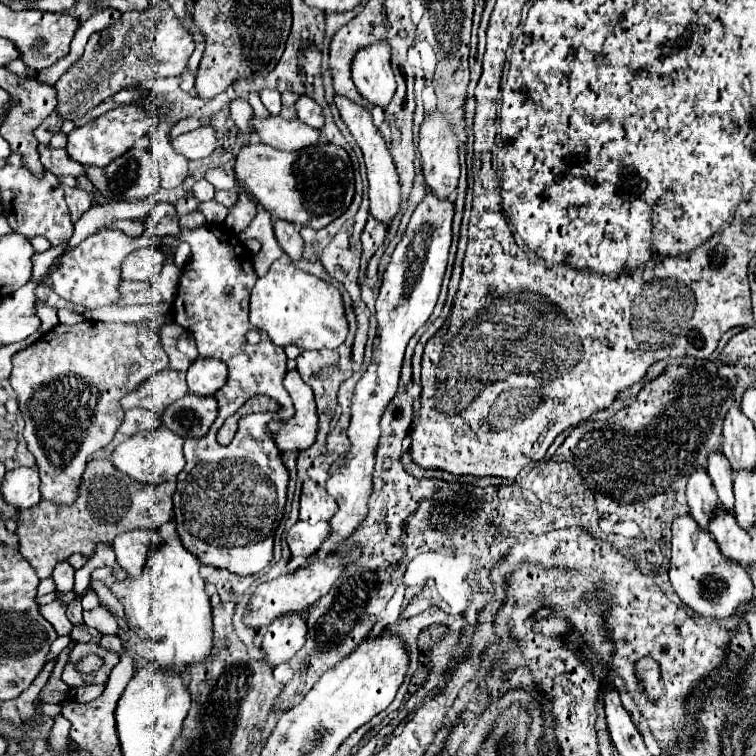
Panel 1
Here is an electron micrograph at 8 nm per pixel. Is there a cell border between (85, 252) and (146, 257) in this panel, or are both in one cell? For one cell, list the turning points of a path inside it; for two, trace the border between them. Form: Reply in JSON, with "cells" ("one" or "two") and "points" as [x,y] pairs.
{"cells":"two","points":[[122,281],[120,279],[120,265],[123,263],[123,260],[125,260],[125,258],[135,250],[154,245]]}

